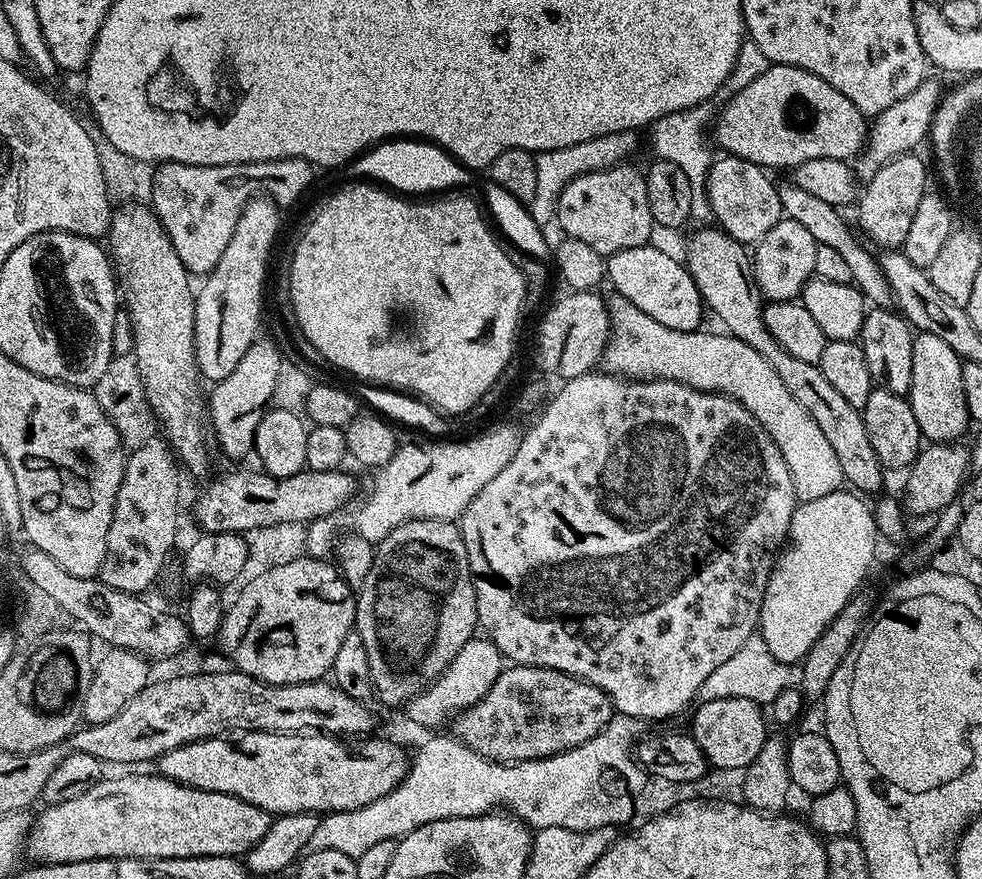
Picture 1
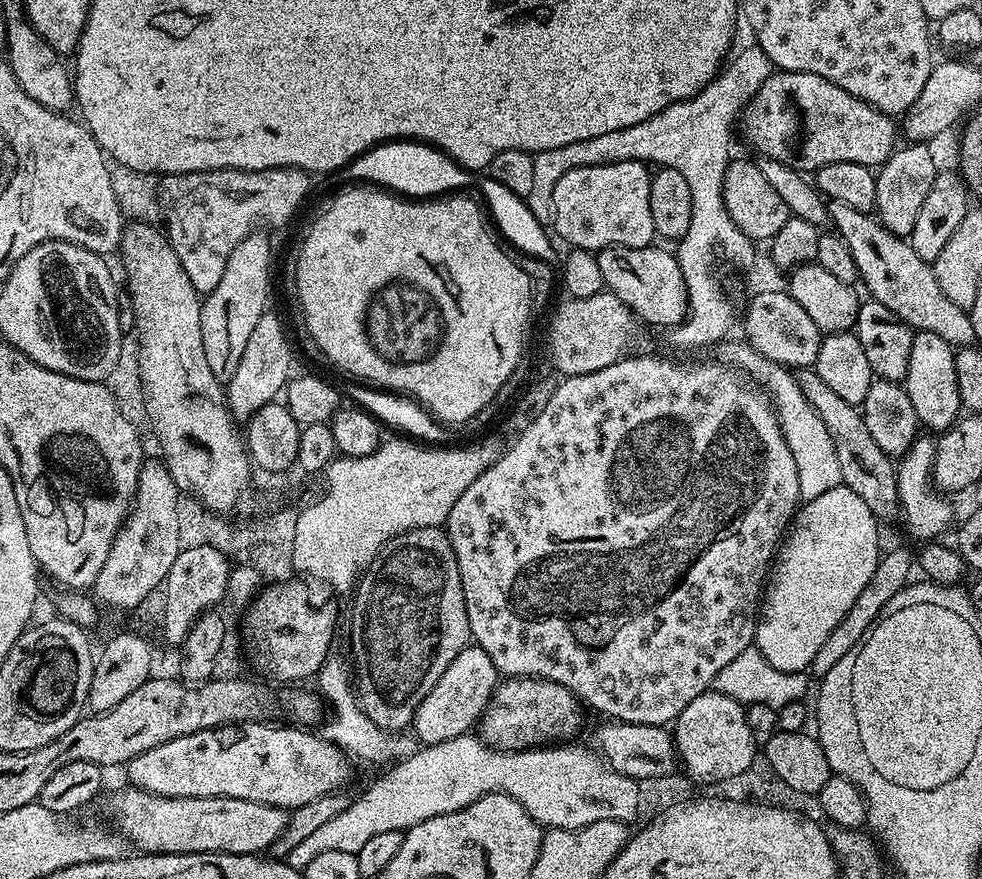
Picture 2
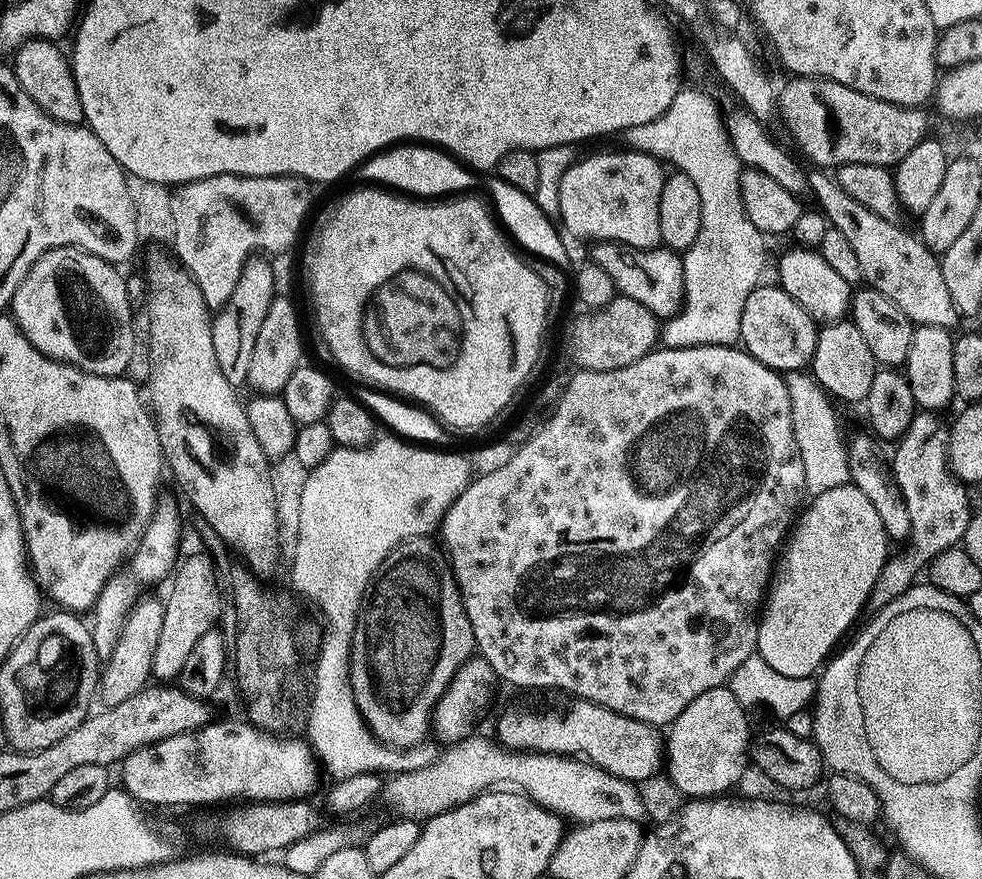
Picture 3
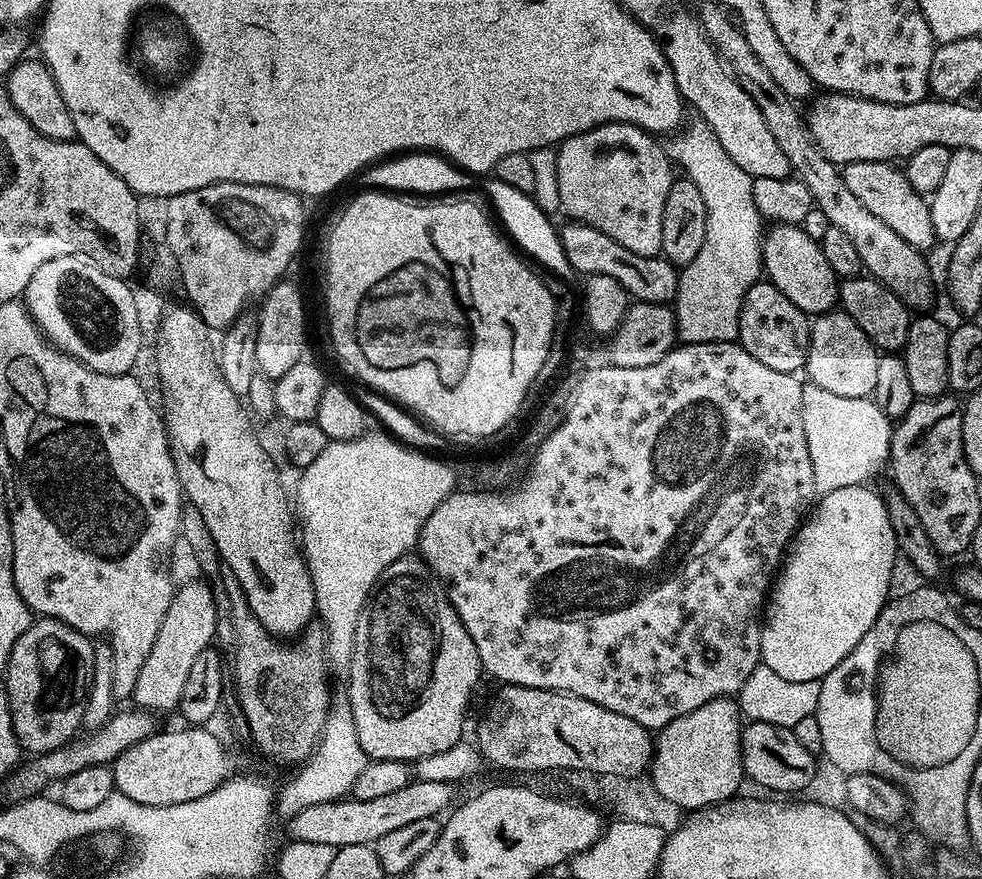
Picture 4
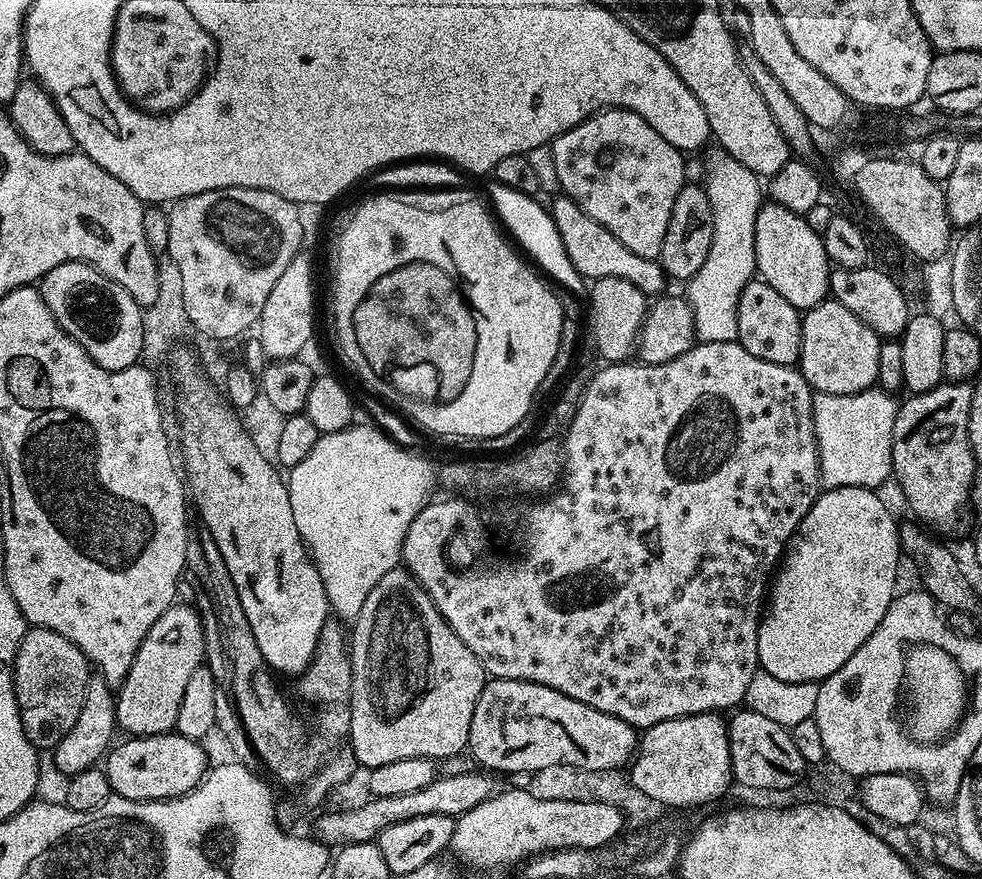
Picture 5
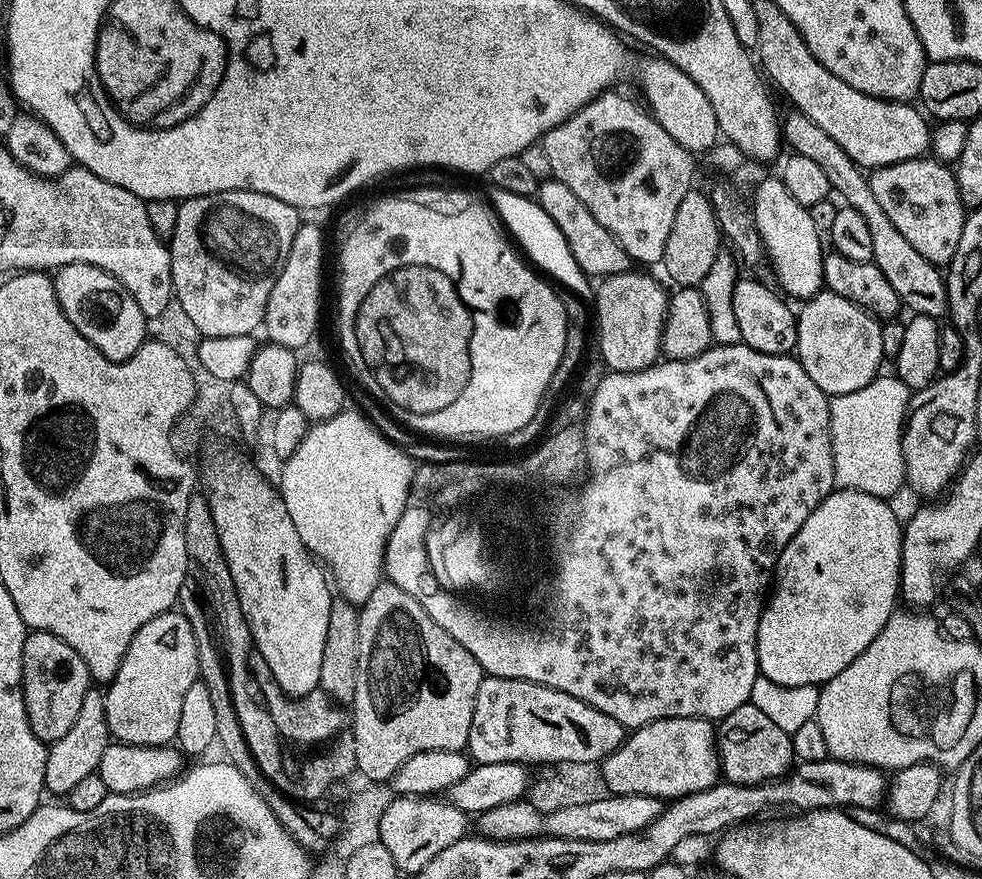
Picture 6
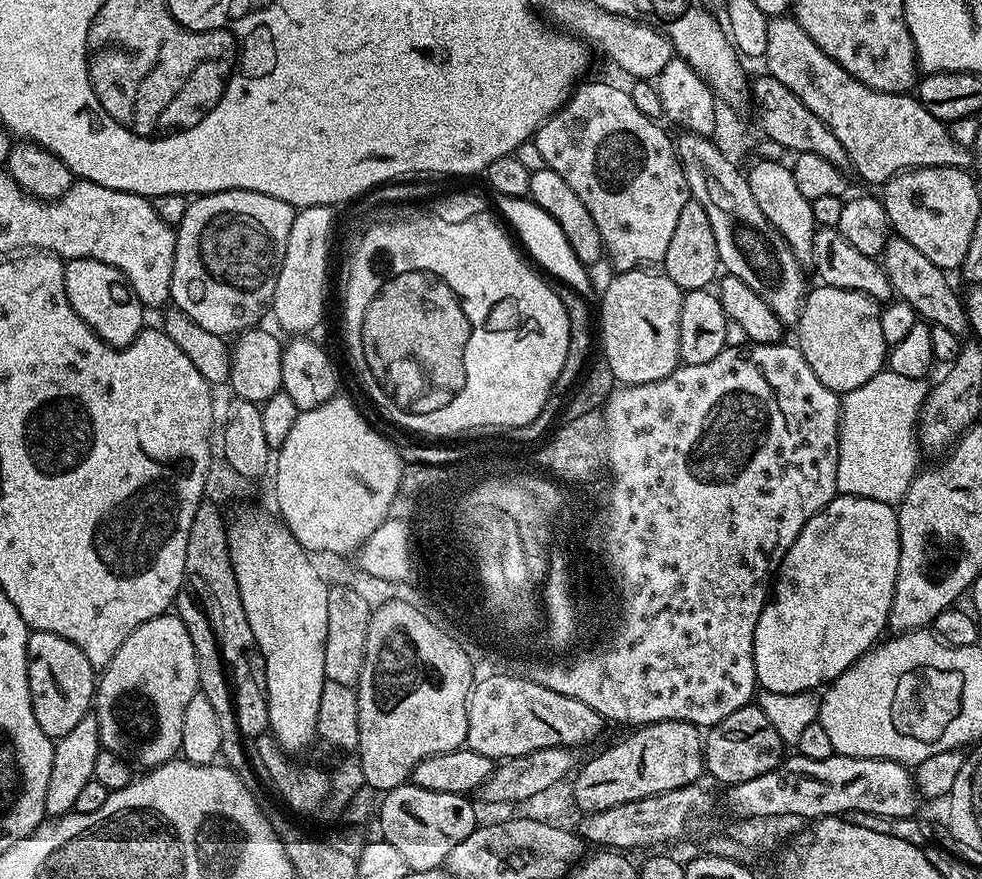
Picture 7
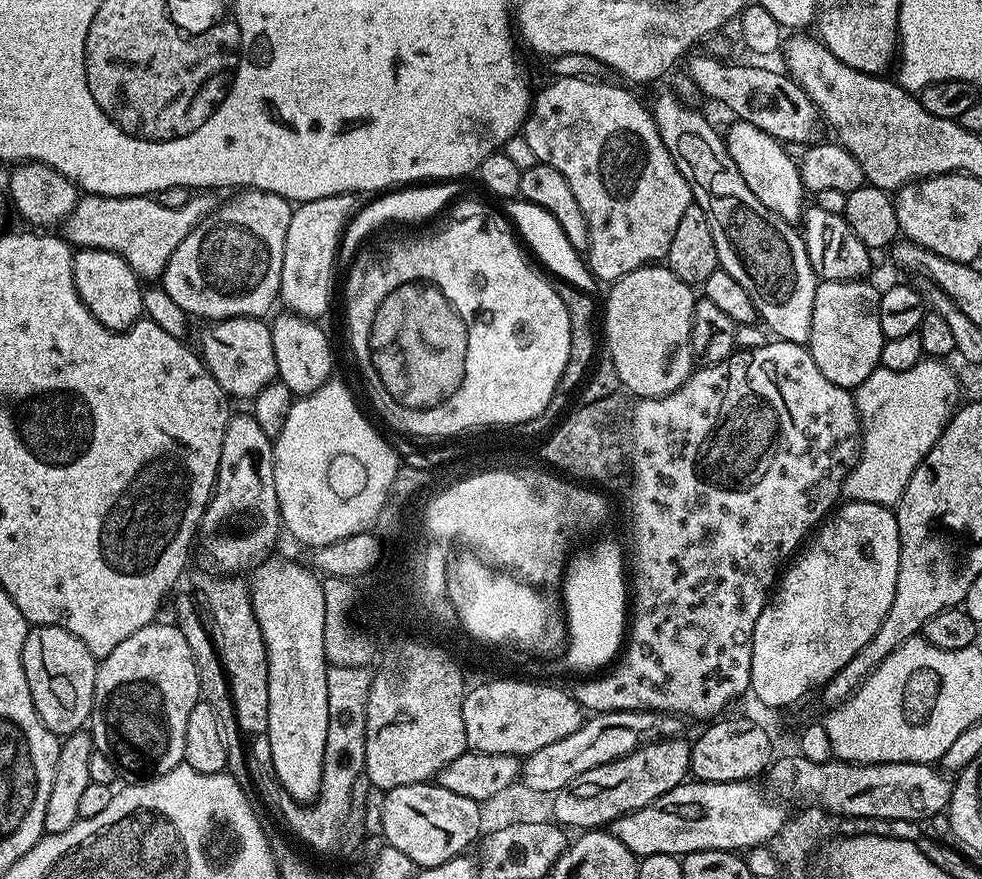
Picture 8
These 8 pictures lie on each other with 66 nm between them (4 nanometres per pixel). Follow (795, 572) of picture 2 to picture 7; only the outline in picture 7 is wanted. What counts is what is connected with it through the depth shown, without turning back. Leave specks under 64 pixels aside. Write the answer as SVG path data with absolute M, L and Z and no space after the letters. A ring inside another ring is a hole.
M837 494L818 514L814 514L814 518L810 518L810 522L806 522L806 526L802 526L798 538L794 538L794 546L790 546L783 562L780 563L780 570L774 577L774 587L771 589L770 599L758 618L758 626L754 630L754 666L756 667L757 685L763 691L774 694L798 694L823 689L838 679L855 660L865 655L885 635L890 614L890 602L894 598L894 586L898 578L899 561L900 527L898 526L898 512L893 505L886 502L874 502L870 498L861 496Z

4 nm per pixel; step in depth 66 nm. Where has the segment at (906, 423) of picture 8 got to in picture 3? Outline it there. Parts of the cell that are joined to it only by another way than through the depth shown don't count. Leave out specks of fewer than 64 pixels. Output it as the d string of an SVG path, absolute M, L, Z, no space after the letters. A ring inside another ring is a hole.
M804 370L791 373L787 385L792 396L792 433L798 452L802 454L808 492L812 496L817 496L826 494L826 490L834 490L834 486L849 483L849 445L846 440L844 444L844 432L840 429L840 416L836 413L837 405L833 397L820 387L815 376Z

